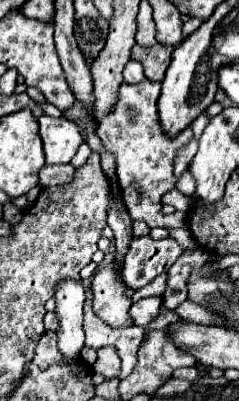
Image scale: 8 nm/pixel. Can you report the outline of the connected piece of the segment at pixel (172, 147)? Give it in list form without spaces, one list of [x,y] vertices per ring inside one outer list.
[[[144,80],[134,86],[122,84],[120,100],[114,106],[114,112],[110,112],[110,116],[106,116],[106,120],[98,124],[98,136],[102,136],[106,148],[110,148],[110,152],[114,152],[116,156],[116,178],[124,194],[124,202],[130,218],[144,220],[150,228],[154,226],[178,228],[178,226],[186,226],[186,214],[174,212],[170,216],[164,216],[160,208],[162,208],[162,194],[170,192],[176,184],[172,174],[174,158],[176,152],[188,146],[188,142],[192,140],[192,128],[188,126],[176,138],[166,138],[166,134],[160,130],[158,124],[158,110],[156,110],[158,96],[160,96],[158,82]]]

